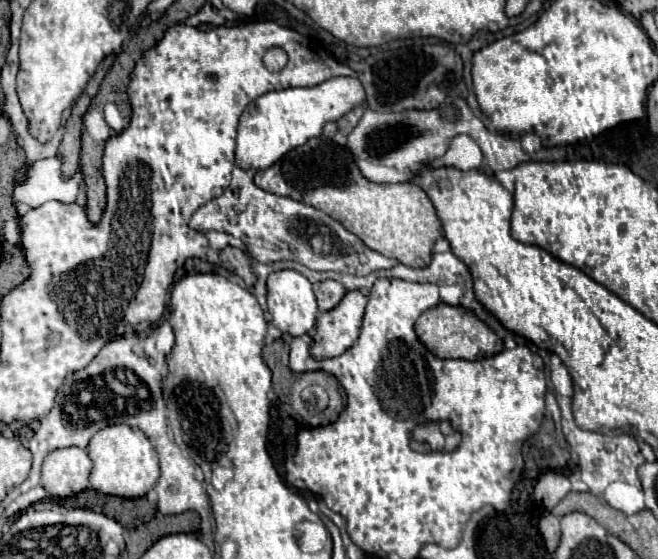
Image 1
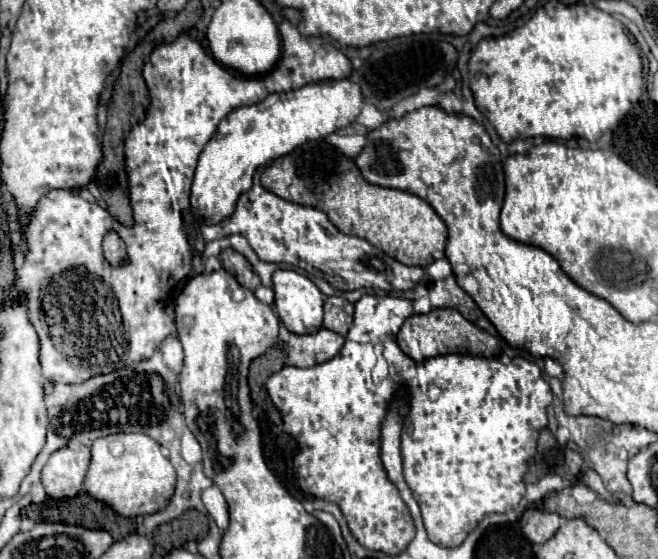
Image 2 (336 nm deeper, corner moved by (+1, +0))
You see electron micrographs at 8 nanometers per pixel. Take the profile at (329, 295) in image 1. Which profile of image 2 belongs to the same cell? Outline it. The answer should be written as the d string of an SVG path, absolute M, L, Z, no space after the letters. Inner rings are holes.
M328 296L324 302L324 328L338 332L342 336L348 334L354 318L354 304L340 296Z

